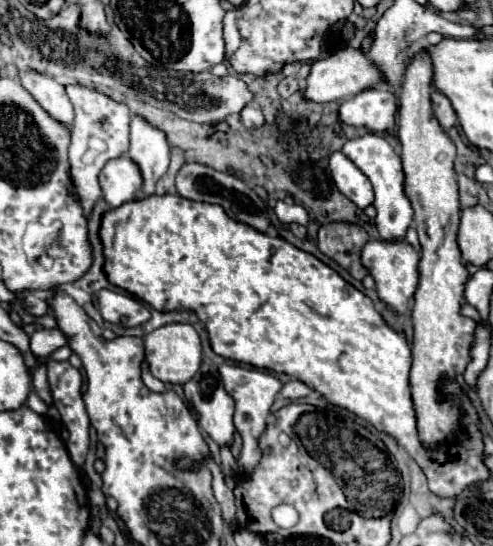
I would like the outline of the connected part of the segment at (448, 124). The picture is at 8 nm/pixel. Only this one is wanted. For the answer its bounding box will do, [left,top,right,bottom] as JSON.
[431,89,457,131]

